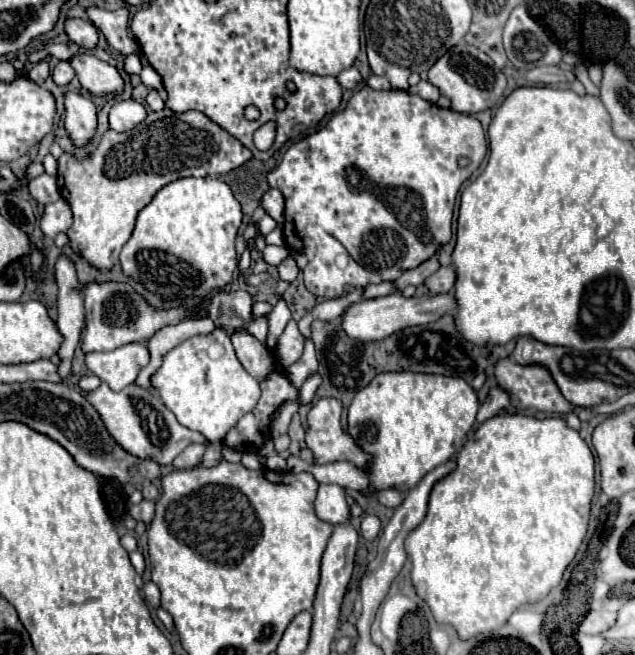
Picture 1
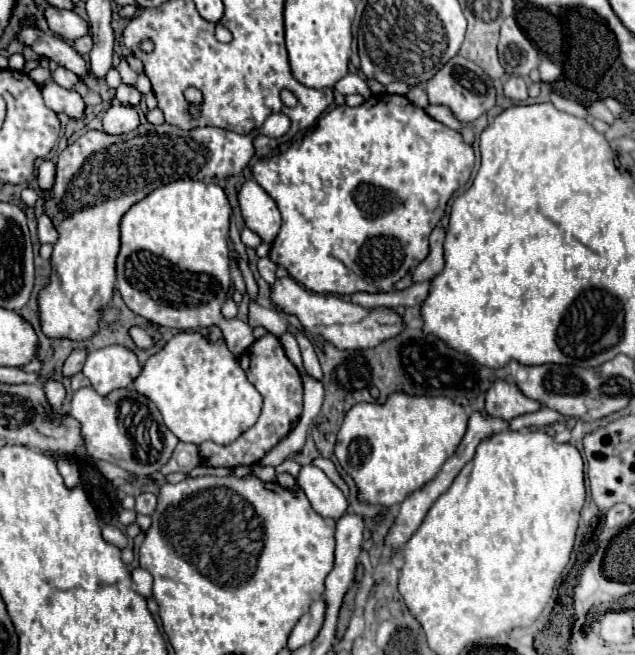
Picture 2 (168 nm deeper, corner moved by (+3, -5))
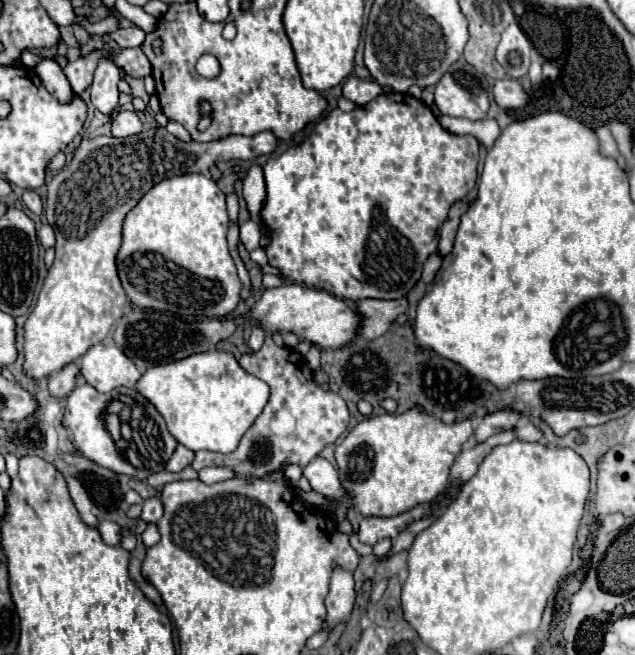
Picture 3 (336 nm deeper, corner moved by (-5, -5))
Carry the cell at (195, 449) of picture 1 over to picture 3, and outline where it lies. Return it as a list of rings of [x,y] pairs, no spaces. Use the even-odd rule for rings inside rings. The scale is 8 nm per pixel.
[[[178,446],[178,448],[174,450],[174,454],[172,454],[172,458],[168,460],[166,470],[168,470],[168,472],[180,472],[180,470],[184,470],[186,466],[190,466],[192,458],[194,458],[194,452],[192,452],[192,450],[188,450],[186,446]]]

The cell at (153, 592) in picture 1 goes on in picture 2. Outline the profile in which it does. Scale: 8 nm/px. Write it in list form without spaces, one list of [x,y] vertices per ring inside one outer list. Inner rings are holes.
[[[134,568],[132,570],[132,580],[134,580],[134,590],[140,596],[152,598],[152,576],[144,568]]]

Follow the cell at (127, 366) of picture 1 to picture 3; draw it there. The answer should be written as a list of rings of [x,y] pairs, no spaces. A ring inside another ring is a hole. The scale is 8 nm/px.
[[[94,344],[80,360],[80,372],[90,386],[100,392],[110,392],[120,386],[132,388],[140,372],[134,362],[114,344]]]

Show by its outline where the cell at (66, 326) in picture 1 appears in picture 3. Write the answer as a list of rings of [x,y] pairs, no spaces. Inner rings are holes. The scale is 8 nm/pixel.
[[[70,476],[70,478],[68,478],[68,490],[70,490],[70,496],[72,496],[72,500],[74,500],[74,504],[76,504],[78,512],[80,512],[80,516],[82,516],[82,520],[84,520],[90,528],[96,528],[98,518],[92,514],[92,502],[90,502],[86,490],[82,488],[80,480],[74,478],[74,476]]]

